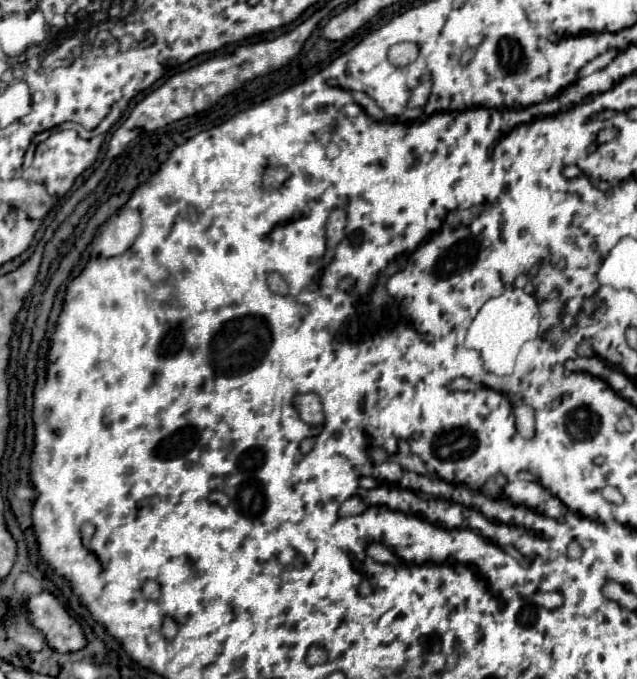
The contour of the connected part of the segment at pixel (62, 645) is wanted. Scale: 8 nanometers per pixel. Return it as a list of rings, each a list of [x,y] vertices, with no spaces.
[[[43,591],[35,595],[35,599],[27,599],[25,609],[29,613],[29,623],[45,635],[51,649],[73,653],[87,645],[81,625],[65,611],[55,595]]]

